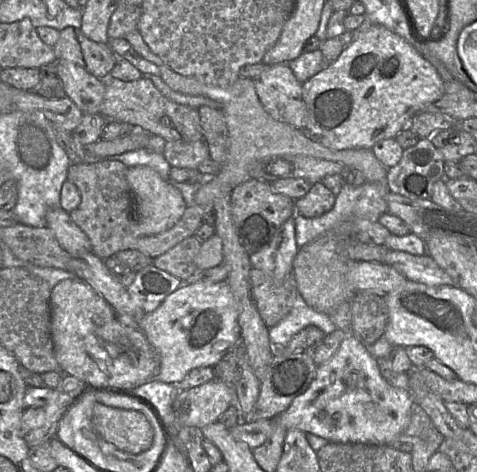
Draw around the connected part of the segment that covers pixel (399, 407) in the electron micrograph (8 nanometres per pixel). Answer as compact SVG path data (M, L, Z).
M347 335L333 356L317 366L308 388L285 411L270 419L240 422L228 429L250 449L260 446L278 424L315 434L328 442L389 445L408 425L414 404L409 389L395 387L384 379L376 358L354 336Z

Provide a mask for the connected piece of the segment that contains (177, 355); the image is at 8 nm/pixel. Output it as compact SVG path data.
M226 281L181 283L158 308L137 320L138 328L143 331L159 358L159 370L155 379L165 383L179 383L192 369L213 367L226 352L242 342L238 315L238 305Z

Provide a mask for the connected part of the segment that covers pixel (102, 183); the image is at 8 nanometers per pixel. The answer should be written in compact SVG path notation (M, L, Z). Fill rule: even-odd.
M115 160L71 163L68 168L67 179L78 188L81 195L79 206L69 215L90 240L92 252L103 261L122 250L137 250L154 259L195 235L202 224L203 209L189 205L181 219L169 230L150 236L133 234L134 201L126 179L127 169L127 166Z

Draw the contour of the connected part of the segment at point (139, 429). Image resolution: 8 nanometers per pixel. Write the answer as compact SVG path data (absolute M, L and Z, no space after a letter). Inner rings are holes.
M97 403L93 418L97 434L123 452L139 454L152 444L153 430L141 413Z

